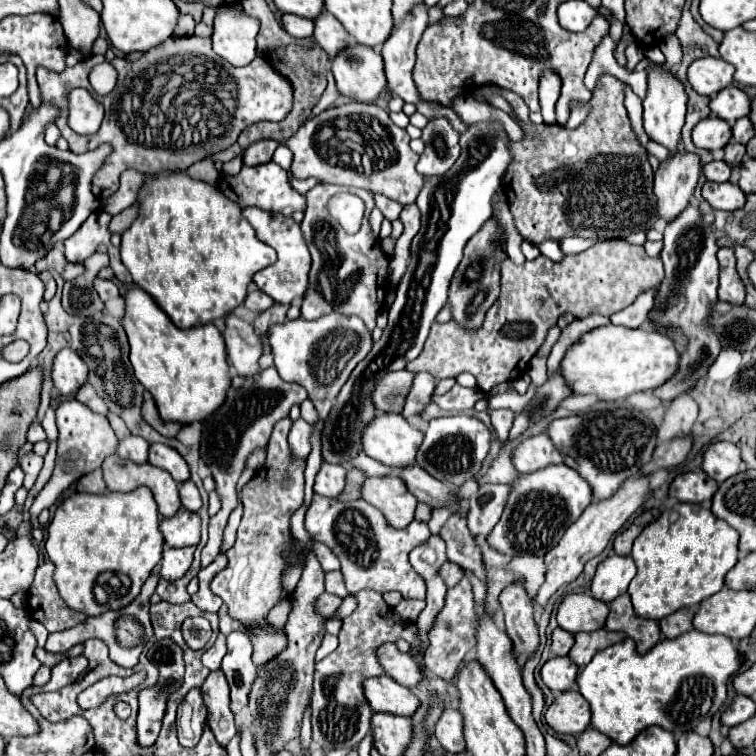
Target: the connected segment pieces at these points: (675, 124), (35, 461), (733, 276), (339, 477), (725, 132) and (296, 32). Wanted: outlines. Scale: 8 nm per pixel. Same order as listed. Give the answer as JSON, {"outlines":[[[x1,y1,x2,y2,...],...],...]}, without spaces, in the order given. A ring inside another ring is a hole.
{"outlines":[[[655,67,653,71,649,71,649,89,647,89,643,107,645,107,645,111,643,111,645,133,649,135,649,139,667,147,669,153,675,155,677,143,681,139,681,129,685,125,685,109,687,109,687,95,685,95,683,85,673,75]],[[27,453,27,455,21,459,19,467,21,467,21,469,23,469,23,473,25,473,23,487,29,491,29,489,35,485,35,481,37,481,39,473,41,473,43,457,39,457,39,455,35,455,35,453]],[[719,249,719,265,721,265,721,275,719,275,719,299,741,305,745,299,745,287,735,271,735,255,733,249]],[[323,461,317,479,315,479,315,493,325,497,337,497,345,487,345,467,343,465,329,465]],[[707,117,701,119,693,127,693,143,695,147,713,151,713,149,723,149,731,137,731,127,721,121,719,117]],[[283,15,281,19,283,29,291,35,291,37,311,37,313,35,313,21,299,17,299,15]]]}

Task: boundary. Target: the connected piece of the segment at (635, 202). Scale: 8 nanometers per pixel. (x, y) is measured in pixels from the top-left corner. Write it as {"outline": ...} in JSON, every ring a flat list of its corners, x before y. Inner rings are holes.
{"outline":[[603,75,593,91,591,97,591,113,587,115,585,123,577,129,567,129,561,125,535,125,529,119,529,107,525,101,515,95,513,91,503,89,503,97,513,107,513,113,519,121,519,127,523,129,521,141,509,141,507,147,511,149,513,161,507,167,507,183,503,175,503,189,507,191,509,205,515,217,515,225,525,241,531,241,535,245,555,239,561,241,563,237,583,237,583,239,595,239,595,237,625,237,633,231,647,231,657,221,657,201,653,195,653,171,647,161,645,149,639,145,629,117,623,103,625,99,625,83]]}

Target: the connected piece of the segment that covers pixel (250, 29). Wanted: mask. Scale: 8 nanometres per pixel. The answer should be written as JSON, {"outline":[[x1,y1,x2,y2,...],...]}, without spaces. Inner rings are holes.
{"outline":[[219,7,213,31,213,51,231,65,249,65,257,57,257,19,233,13,231,7]]}

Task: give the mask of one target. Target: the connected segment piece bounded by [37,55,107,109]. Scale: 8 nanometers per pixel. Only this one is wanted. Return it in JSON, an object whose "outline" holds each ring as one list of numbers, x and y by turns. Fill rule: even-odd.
{"outline":[[91,55,85,57,75,67,67,67,63,73,53,73,43,67,37,69,37,83,41,89,41,101,51,103,59,109,59,105,65,105,65,93,71,91,75,85,83,85,85,89,93,91,89,85,89,73,95,65,107,61,105,55]]}

